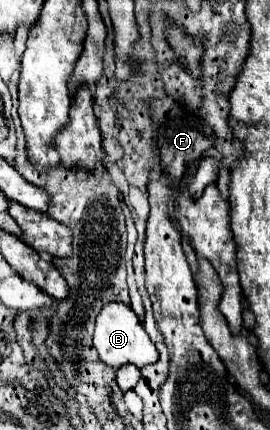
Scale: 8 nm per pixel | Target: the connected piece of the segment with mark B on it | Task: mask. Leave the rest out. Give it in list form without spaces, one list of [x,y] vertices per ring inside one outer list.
[[[107,302],[101,312],[97,314],[95,322],[95,334],[93,334],[93,346],[99,352],[99,358],[111,366],[111,368],[121,368],[123,364],[135,364],[137,368],[143,368],[159,358],[155,344],[151,342],[149,334],[137,320],[137,314],[123,302]]]

